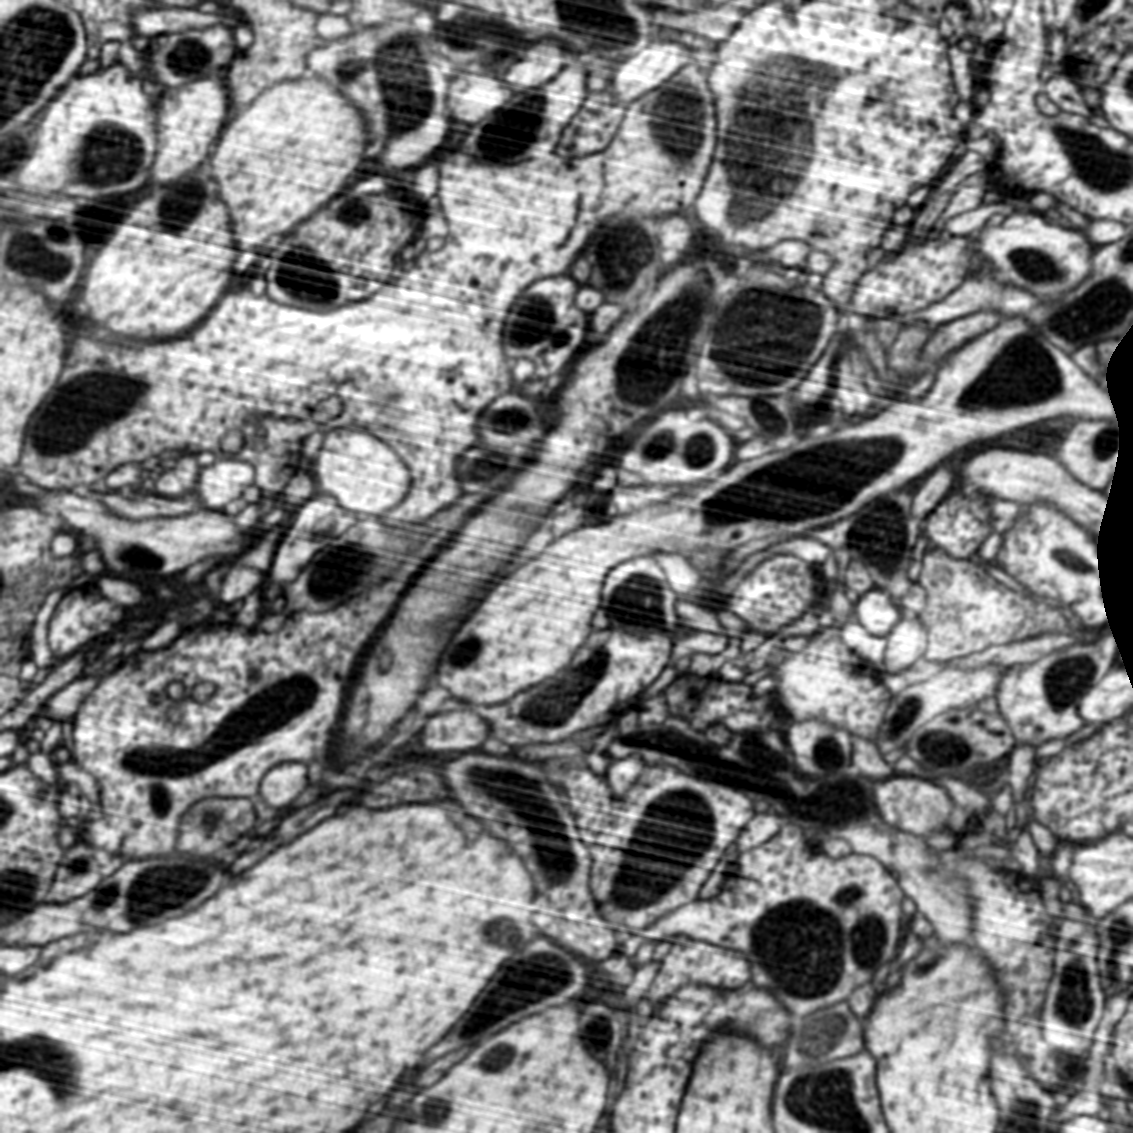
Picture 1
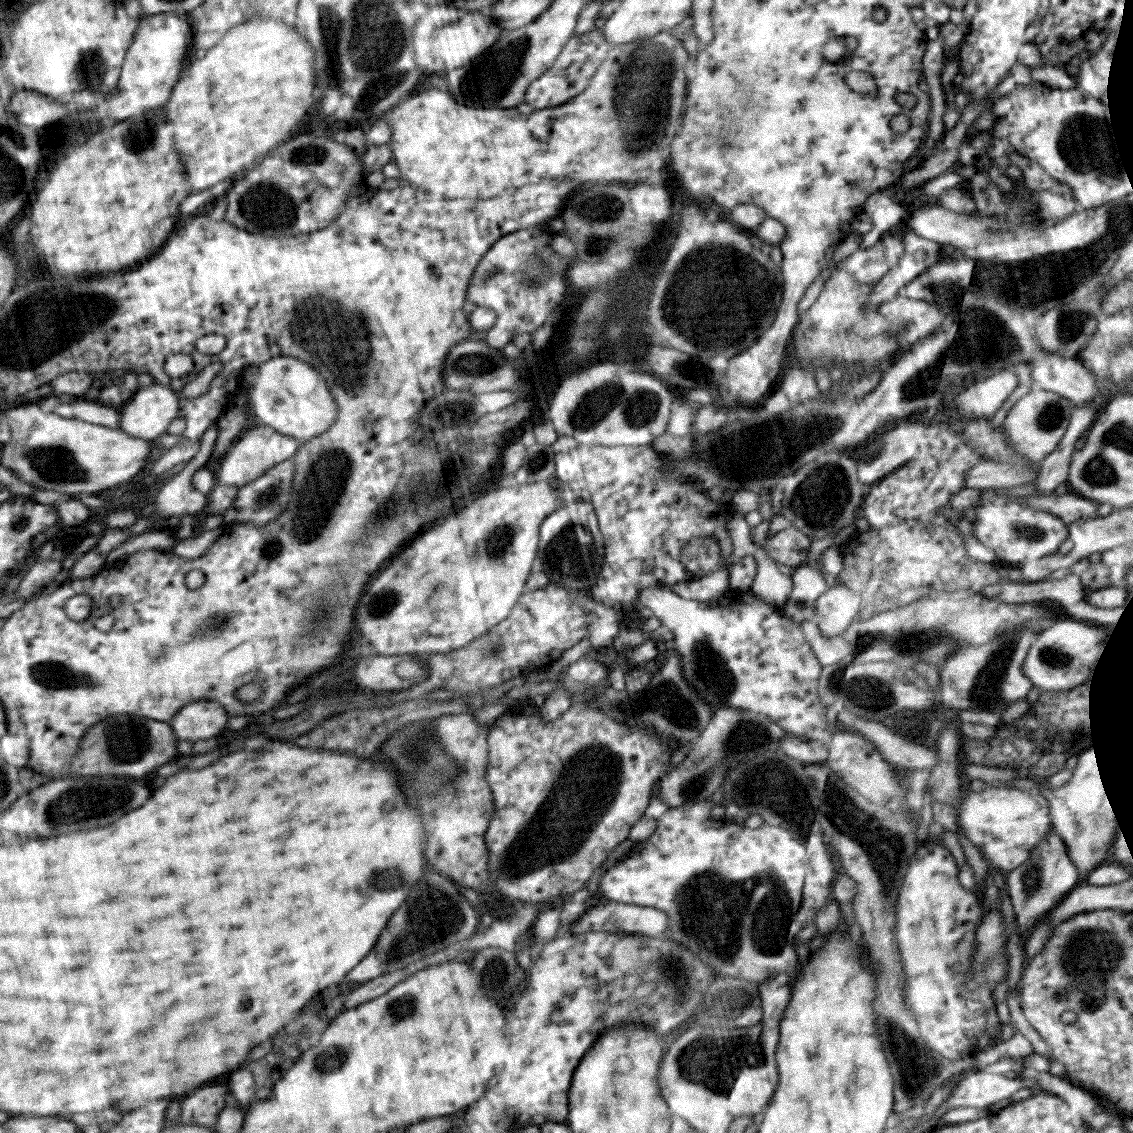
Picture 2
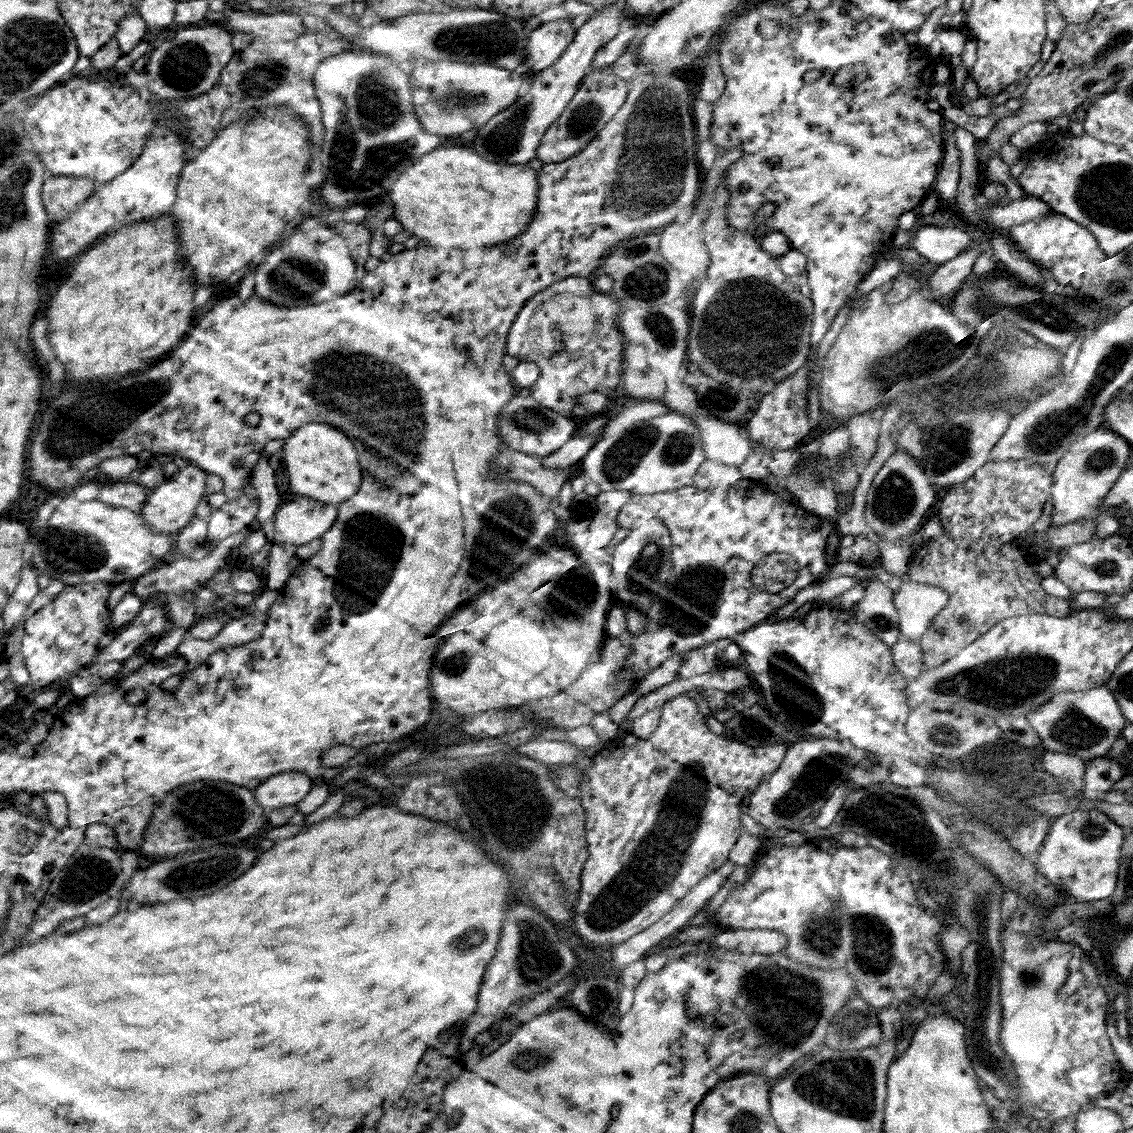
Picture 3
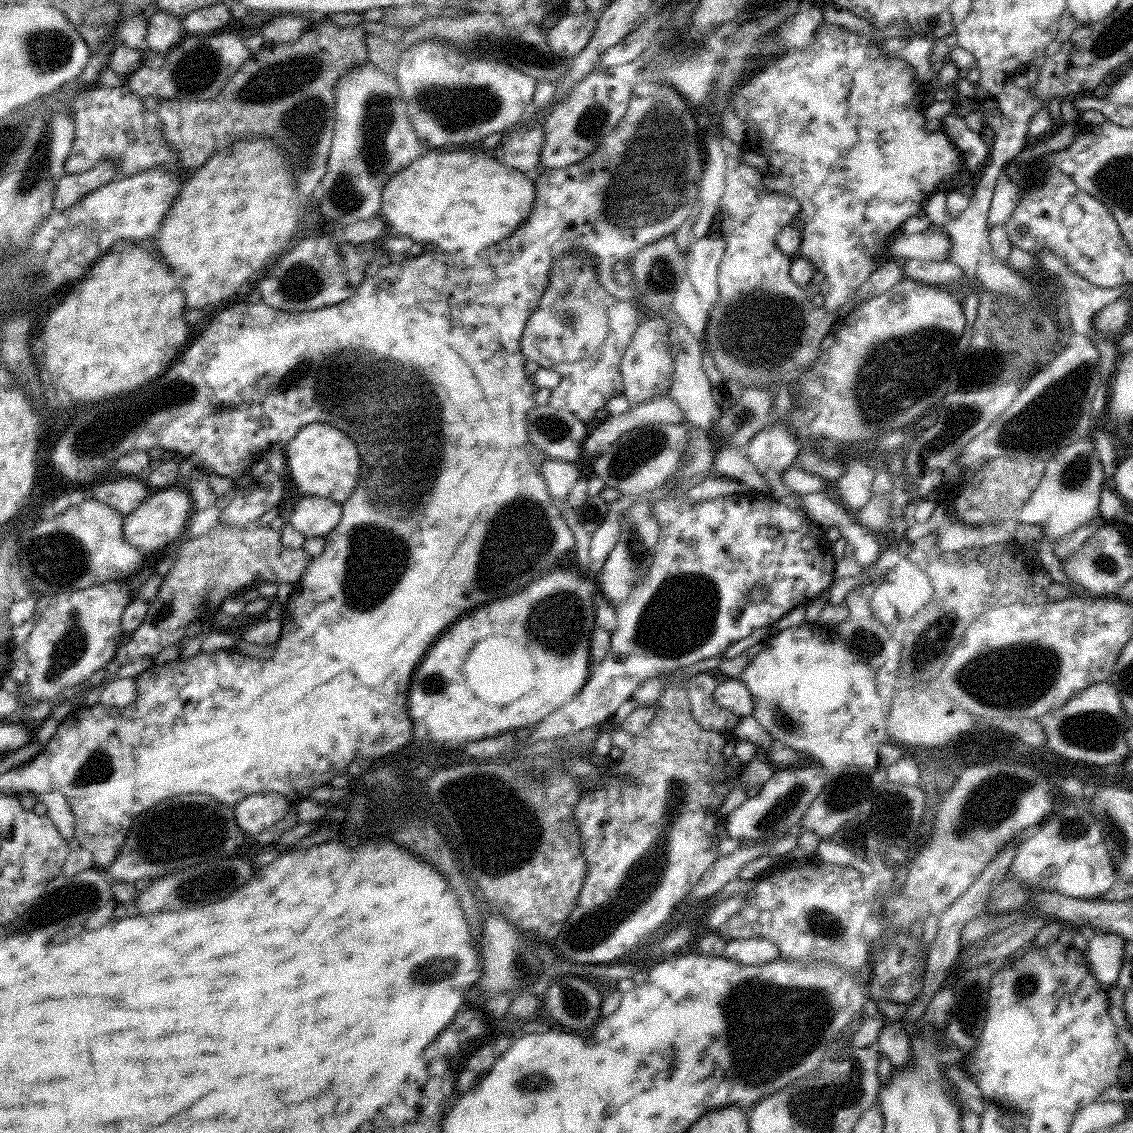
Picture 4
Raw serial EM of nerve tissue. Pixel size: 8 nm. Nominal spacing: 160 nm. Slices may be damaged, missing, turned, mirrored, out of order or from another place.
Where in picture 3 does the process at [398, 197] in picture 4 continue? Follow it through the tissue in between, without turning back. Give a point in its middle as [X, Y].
[452, 197]

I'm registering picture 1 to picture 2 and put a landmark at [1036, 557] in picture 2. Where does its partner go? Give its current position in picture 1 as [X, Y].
[1094, 594]

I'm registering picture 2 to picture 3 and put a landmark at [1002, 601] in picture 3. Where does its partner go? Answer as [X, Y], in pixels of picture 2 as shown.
[933, 561]

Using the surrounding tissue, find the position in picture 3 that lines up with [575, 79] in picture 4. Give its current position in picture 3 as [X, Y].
[566, 72]

